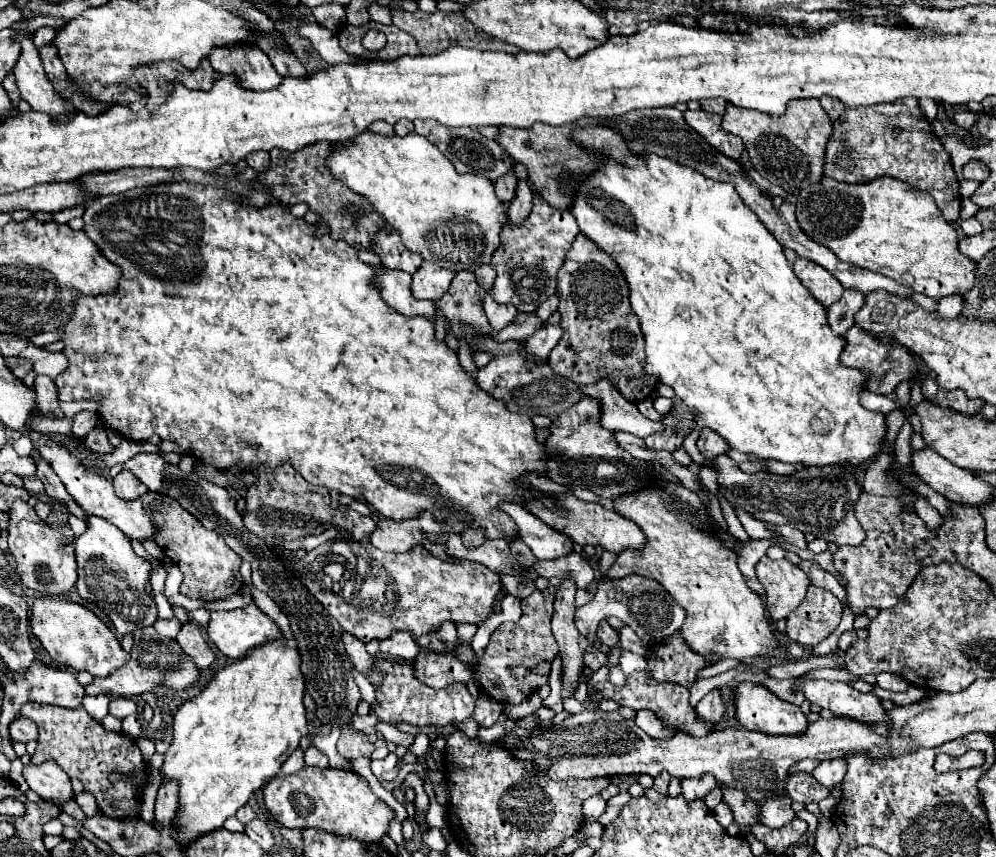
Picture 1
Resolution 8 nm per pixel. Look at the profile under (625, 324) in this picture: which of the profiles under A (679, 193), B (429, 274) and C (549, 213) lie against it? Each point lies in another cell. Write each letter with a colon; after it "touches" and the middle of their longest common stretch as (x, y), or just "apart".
A: touches (628, 301)
B: apart
C: touches (563, 262)

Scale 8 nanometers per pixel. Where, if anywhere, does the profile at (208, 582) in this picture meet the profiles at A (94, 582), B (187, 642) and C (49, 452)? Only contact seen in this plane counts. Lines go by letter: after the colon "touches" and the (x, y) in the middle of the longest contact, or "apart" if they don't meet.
A: apart
B: apart
C: touches (150, 518)

